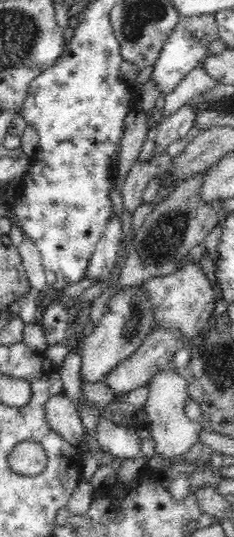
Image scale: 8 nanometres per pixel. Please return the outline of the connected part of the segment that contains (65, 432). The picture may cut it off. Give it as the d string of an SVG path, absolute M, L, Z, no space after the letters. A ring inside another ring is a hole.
M55 394L45 402L45 417L53 431L57 431L65 441L78 445L86 430L80 414L73 402L62 394Z

